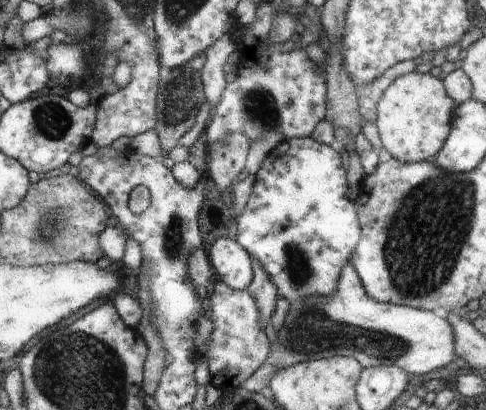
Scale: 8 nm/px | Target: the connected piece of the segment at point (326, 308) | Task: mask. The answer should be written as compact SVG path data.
M351 262L346 263L341 272L336 294L328 298L314 296L302 301L300 305L290 306L283 325L276 330L275 335L275 342L270 343L270 354L266 356L262 366L247 380L246 388L250 392L260 393L262 388L268 388L270 380L274 380L278 372L292 368L294 364L308 362L308 360L328 359L333 356L354 357L360 361L362 368L396 365L410 374L426 374L457 359L453 325L446 320L443 313L374 300Z

